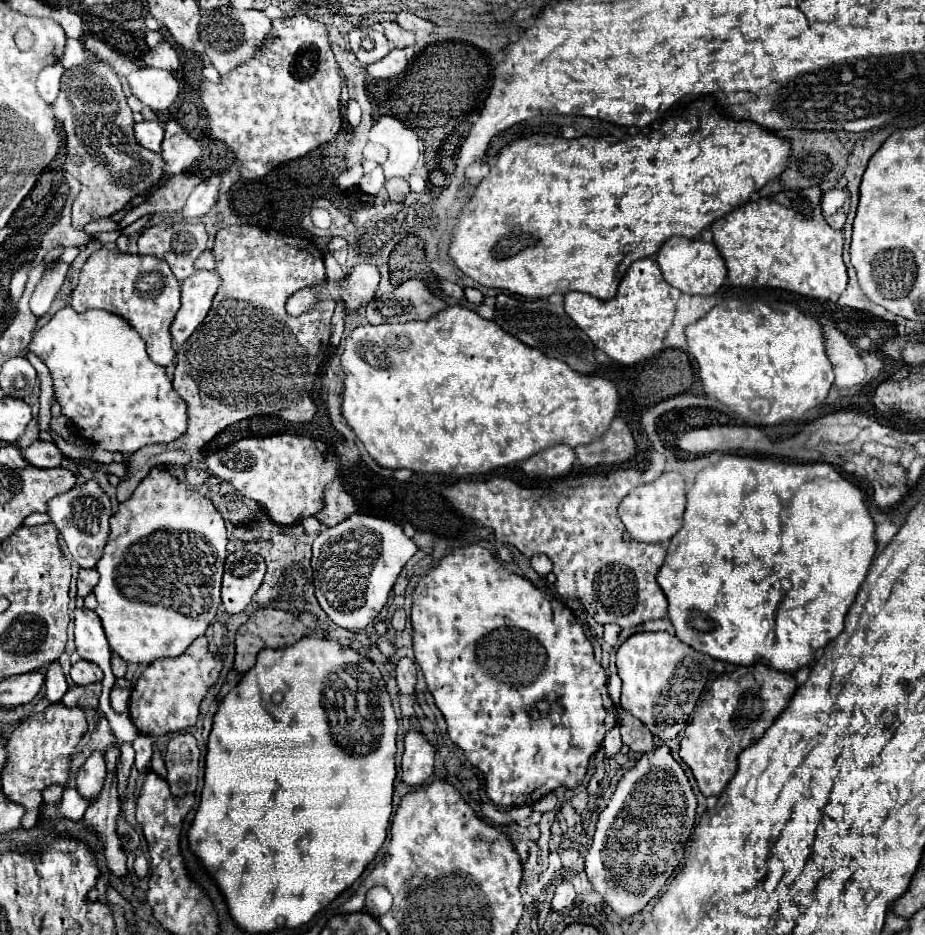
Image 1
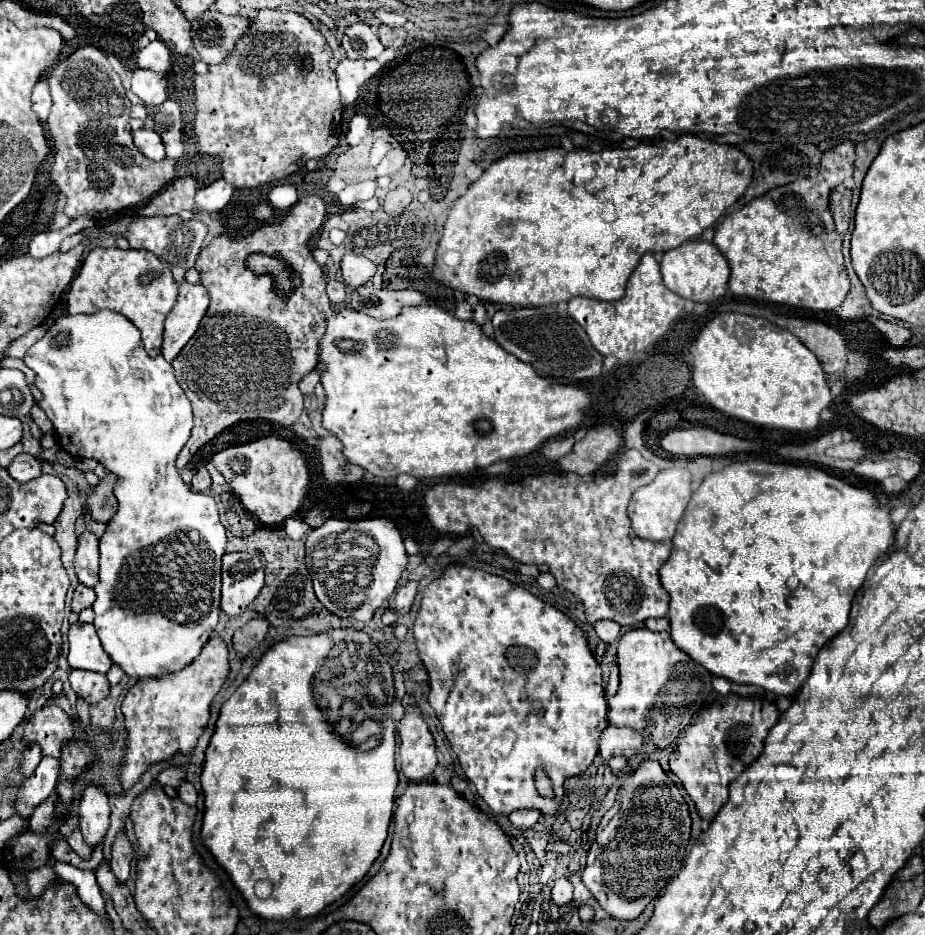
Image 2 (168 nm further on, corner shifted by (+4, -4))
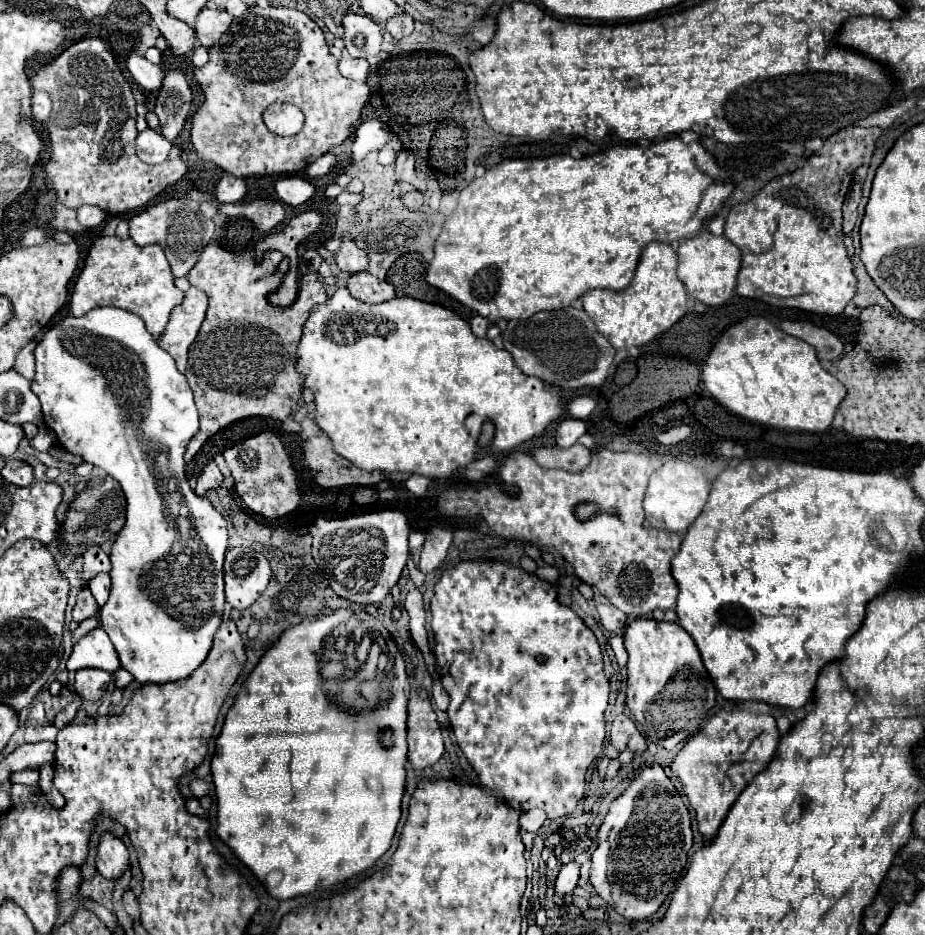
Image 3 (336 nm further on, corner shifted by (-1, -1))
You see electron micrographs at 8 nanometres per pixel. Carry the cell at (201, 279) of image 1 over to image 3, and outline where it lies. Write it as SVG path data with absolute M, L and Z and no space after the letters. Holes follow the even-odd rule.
M191 286L185 292L183 302L173 308L169 324L159 338L159 346L173 356L173 360L177 362L177 368L181 372L185 372L187 350L193 344L201 322L205 320L207 304L209 304L207 294L203 290Z

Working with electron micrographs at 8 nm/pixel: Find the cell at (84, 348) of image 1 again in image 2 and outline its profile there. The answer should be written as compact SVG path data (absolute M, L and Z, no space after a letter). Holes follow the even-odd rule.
M96 311L92 315L62 315L54 321L54 325L46 331L46 335L28 349L24 363L36 373L36 387L42 393L42 399L38 401L40 409L48 415L48 419L54 425L54 433L60 441L60 447L68 451L72 457L88 457L96 459L102 463L110 473L116 475L116 485L114 485L114 495L118 499L118 511L112 517L112 521L106 527L106 533L100 539L100 583L94 587L96 600L92 609L94 609L94 627L98 631L98 637L102 641L104 651L110 655L110 659L128 675L128 677L160 677L166 673L176 673L182 671L186 665L190 665L210 639L216 623L218 623L218 613L220 613L220 559L224 555L226 547L226 531L220 523L218 517L218 507L216 501L206 495L206 493L194 493L180 477L176 469L176 455L180 449L186 445L194 417L192 417L192 407L190 401L184 393L184 389L178 385L174 377L172 365L162 357L150 357L144 351L140 331L134 327L122 313L116 311Z

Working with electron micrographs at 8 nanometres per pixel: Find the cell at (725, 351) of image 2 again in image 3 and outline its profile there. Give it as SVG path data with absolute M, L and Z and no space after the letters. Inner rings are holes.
M757 316L729 326L717 338L701 368L705 392L723 408L749 422L759 422L779 430L825 432L847 392L845 386L821 368L811 344L785 334L767 318L763 318L759 326L761 342L767 346L759 348L759 352Z

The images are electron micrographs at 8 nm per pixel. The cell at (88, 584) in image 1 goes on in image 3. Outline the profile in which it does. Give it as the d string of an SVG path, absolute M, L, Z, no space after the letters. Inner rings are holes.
M83 588L83 590L79 592L77 604L75 604L75 608L73 608L73 620L75 620L75 622L83 622L85 618L95 616L97 610L99 610L99 606L97 606L95 598L91 598L91 590Z

